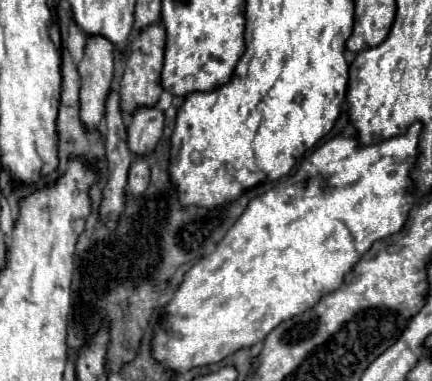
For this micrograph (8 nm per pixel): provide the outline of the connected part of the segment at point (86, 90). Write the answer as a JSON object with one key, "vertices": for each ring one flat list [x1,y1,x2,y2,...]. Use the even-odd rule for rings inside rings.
{"vertices":[[99,34,87,36,85,54,83,60,79,62,79,74,81,74,81,120,91,128,97,128,103,118,105,98,113,82,113,52,115,46,107,38]]}

